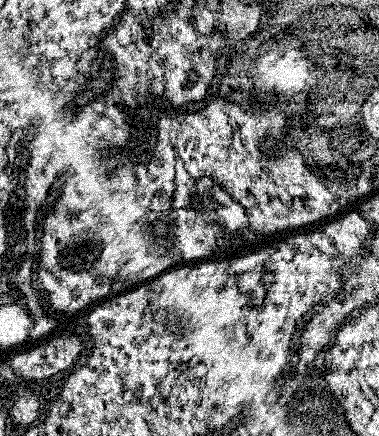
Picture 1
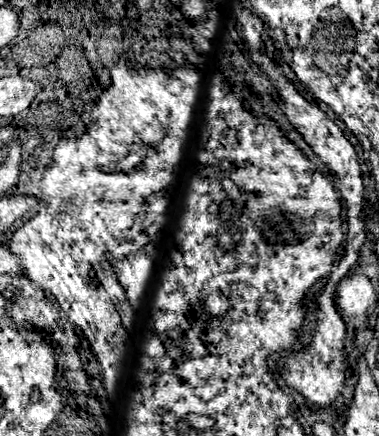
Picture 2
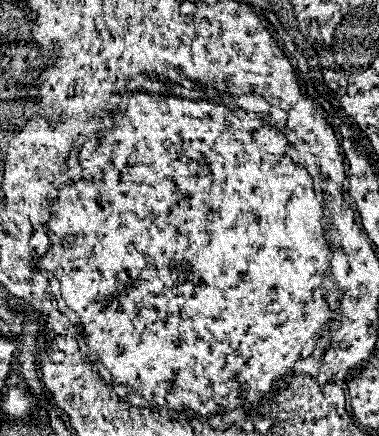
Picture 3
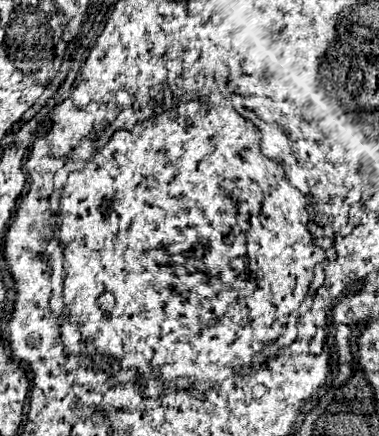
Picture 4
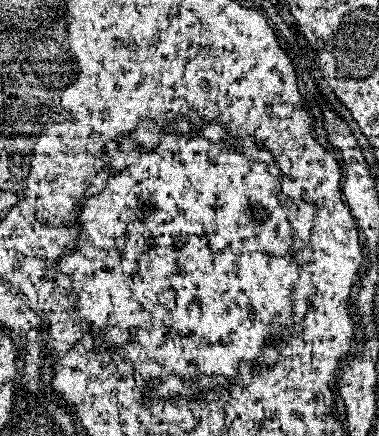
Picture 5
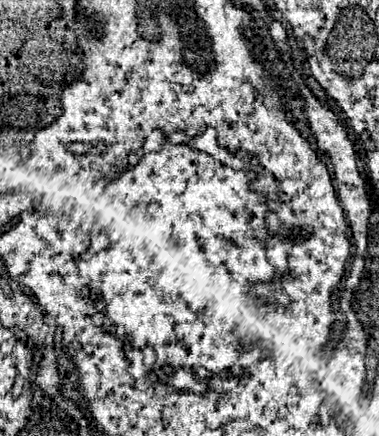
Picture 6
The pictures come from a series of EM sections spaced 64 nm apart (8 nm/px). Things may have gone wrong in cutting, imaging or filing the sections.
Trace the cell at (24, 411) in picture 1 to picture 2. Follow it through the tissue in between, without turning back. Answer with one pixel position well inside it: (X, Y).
(325, 435)

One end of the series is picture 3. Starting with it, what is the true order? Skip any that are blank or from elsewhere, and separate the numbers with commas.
3, 4, 5, 6, 2, 1

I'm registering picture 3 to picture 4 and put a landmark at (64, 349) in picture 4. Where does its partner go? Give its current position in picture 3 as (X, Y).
(311, 356)

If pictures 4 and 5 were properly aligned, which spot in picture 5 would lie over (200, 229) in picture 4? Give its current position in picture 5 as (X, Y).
(174, 242)

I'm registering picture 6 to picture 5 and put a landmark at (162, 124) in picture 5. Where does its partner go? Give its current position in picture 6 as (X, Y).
(155, 119)

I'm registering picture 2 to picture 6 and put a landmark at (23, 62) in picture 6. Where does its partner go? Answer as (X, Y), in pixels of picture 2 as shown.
(52, 70)

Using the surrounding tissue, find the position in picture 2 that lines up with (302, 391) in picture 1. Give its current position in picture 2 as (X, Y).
(98, 414)

